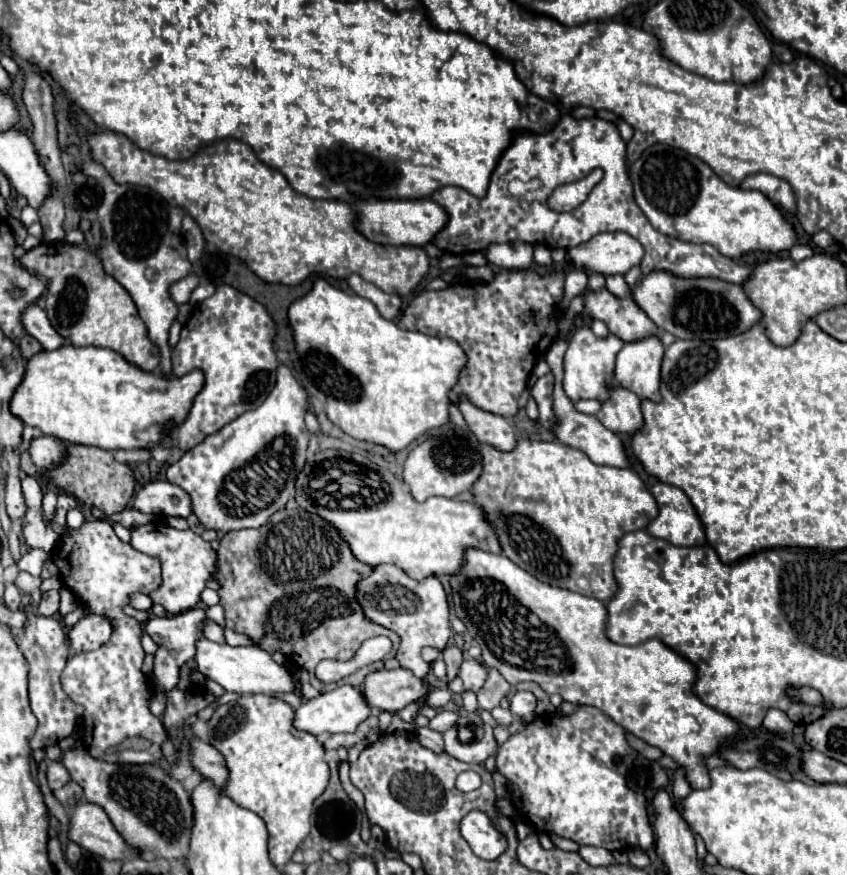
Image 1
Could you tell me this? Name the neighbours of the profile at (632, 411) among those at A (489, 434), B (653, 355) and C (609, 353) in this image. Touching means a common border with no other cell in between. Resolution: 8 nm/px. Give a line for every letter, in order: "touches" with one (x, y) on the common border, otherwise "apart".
A: apart
B: touches (630, 390)
C: touches (608, 395)

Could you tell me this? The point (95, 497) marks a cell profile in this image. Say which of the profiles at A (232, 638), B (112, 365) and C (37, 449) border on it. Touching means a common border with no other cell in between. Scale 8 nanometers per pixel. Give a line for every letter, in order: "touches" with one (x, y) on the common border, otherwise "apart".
A: apart
B: touches (93, 446)
C: touches (59, 464)

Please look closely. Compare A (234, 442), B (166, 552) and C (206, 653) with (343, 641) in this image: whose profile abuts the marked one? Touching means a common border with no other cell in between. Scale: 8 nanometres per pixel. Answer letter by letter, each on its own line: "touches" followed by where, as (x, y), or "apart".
A: touches (255, 528)
B: touches (216, 564)
C: touches (263, 648)

